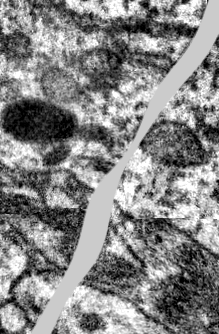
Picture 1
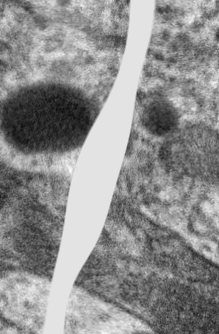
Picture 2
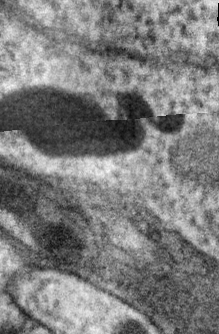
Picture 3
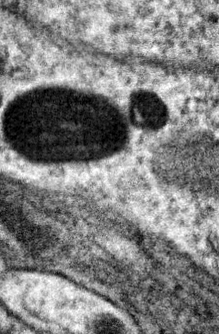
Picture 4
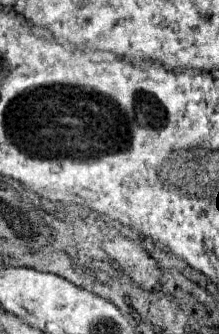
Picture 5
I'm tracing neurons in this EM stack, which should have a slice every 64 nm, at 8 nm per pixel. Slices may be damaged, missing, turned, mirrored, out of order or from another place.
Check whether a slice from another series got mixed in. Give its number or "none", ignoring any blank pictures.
none

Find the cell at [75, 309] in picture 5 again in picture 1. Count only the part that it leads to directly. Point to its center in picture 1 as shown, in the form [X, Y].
[102, 330]

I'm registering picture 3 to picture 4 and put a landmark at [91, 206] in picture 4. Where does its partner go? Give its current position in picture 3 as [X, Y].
[105, 205]

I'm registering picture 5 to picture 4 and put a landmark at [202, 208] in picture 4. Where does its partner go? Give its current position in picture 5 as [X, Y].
[196, 210]

